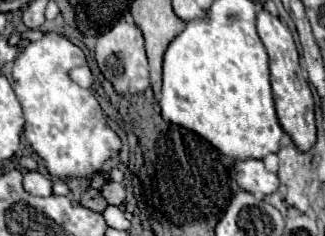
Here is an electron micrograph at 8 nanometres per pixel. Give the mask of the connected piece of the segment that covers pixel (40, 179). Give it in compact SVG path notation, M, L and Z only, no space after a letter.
M27 172L23 178L23 186L33 196L51 196L53 194L51 178L41 172Z

